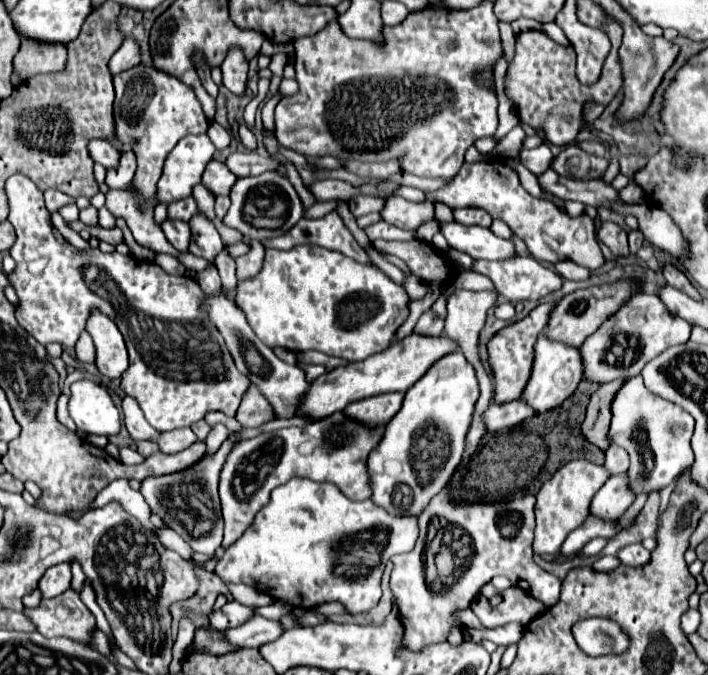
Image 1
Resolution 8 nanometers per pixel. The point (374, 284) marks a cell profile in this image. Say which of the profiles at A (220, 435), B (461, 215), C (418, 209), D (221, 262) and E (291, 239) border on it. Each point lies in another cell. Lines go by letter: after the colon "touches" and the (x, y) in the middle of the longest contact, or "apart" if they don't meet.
A: apart
B: apart
C: apart
D: touches (233, 289)
E: touches (323, 248)

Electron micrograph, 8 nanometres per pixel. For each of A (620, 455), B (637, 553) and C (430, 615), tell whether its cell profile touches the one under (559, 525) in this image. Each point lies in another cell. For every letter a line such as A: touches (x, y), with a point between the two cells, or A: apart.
A: touches (606, 470)
B: apart
C: touches (534, 525)

